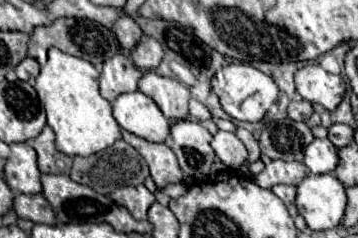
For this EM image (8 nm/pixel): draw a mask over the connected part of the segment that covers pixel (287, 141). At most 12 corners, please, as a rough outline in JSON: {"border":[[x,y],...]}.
{"border":[[291,119],[269,123],[259,139],[269,159],[303,161],[313,133]]}

